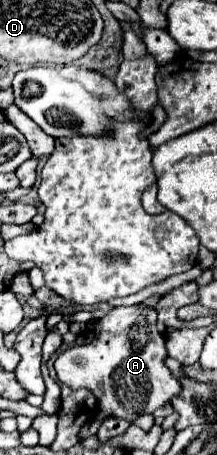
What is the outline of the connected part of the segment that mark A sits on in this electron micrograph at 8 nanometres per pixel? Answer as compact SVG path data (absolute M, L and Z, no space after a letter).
M114 307L94 325L94 341L75 345L58 355L54 369L58 379L68 387L86 387L96 395L98 415L82 425L78 439L96 435L106 417L118 417L134 423L136 417L152 413L180 393L180 383L164 365L166 343L156 329L156 311L140 311L140 307Z

